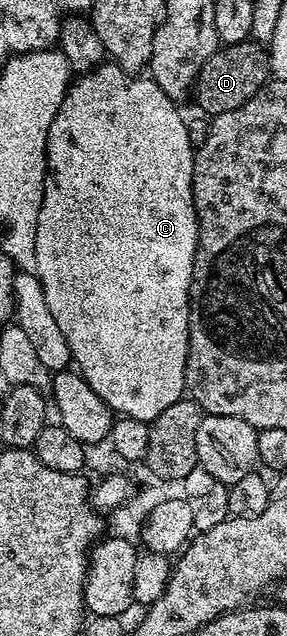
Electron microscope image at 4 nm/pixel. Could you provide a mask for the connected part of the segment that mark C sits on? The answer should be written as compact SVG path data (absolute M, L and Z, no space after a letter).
M103 64L97 66L94 70L87 70L81 76L75 77L70 83L70 90L64 96L60 112L56 116L56 120L52 120L52 128L48 132L48 144L46 145L46 187L44 188L44 196L42 197L42 207L38 213L38 227L36 228L36 252L34 253L34 266L38 275L38 281L42 284L44 292L44 300L48 304L48 308L54 316L56 322L60 324L60 330L64 332L64 336L68 340L70 352L73 361L78 362L78 366L82 369L80 373L81 379L85 385L90 386L92 392L96 392L96 396L100 400L107 403L110 409L121 415L123 419L132 421L140 421L151 423L156 420L156 416L160 416L160 412L164 412L164 408L172 408L172 404L176 404L184 396L186 390L186 357L190 351L190 285L194 279L194 257L198 251L198 217L194 211L194 189L192 188L192 180L194 179L194 156L196 153L195 143L190 143L190 130L186 127L186 122L182 119L179 103L172 101L165 92L160 88L160 84L156 84L153 78L149 76L131 76L127 71L123 70L117 64Z

